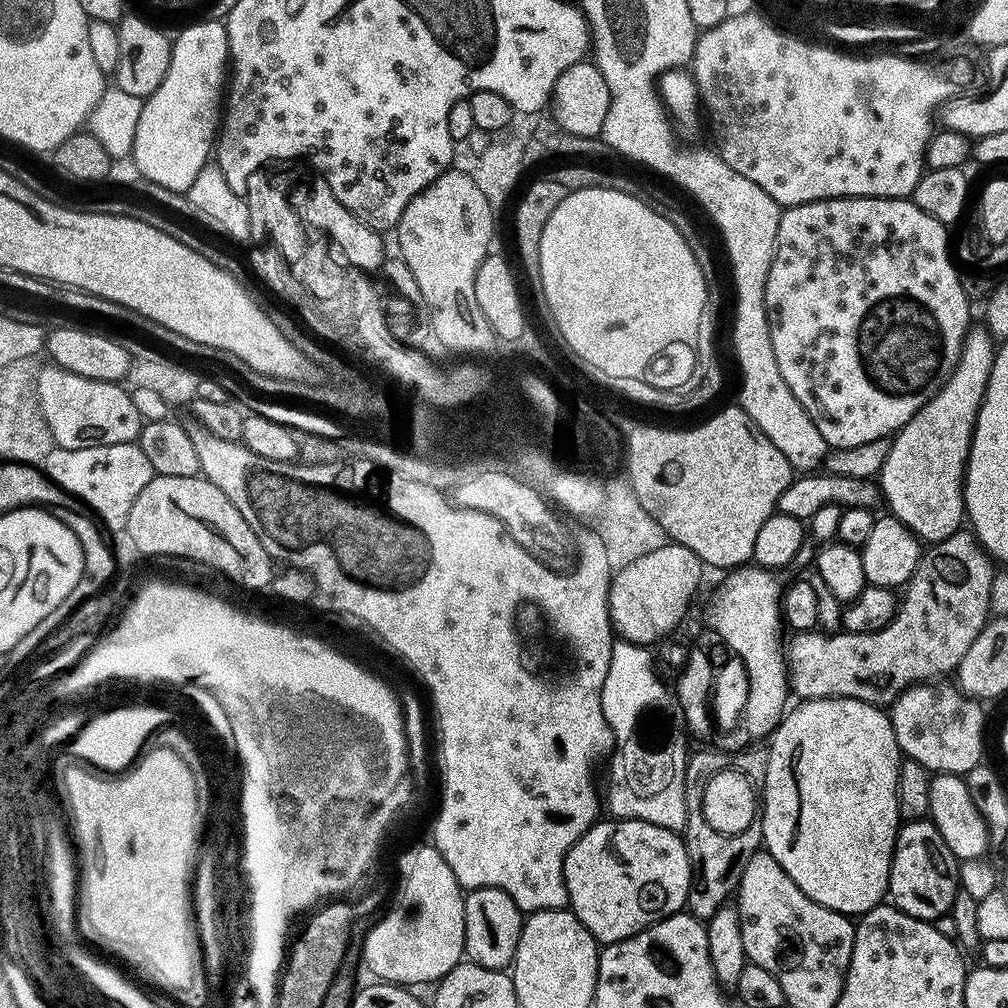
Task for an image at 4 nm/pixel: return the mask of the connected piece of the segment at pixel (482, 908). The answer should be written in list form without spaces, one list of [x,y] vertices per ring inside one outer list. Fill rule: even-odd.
[[[474,888],[464,897],[464,955],[486,970],[511,969],[518,950],[518,938],[524,929],[525,913],[501,888]]]

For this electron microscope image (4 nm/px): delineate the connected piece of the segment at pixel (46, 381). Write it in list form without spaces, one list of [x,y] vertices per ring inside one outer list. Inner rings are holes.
[[[57,366],[49,367],[35,373],[35,387],[55,447],[82,450],[86,446],[130,444],[139,437],[142,421],[128,390],[119,383],[91,380]]]

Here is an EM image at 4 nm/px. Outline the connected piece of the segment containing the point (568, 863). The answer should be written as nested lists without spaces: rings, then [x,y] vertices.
[[[601,819],[599,822],[593,824],[586,834],[582,834],[582,838],[578,838],[578,842],[574,842],[574,846],[569,850],[564,859],[564,885],[568,891],[570,911],[579,918],[582,922],[582,926],[586,926],[588,933],[604,946],[630,938],[634,934],[646,930],[651,924],[656,924],[668,916],[673,916],[675,912],[681,911],[681,909],[687,905],[688,891],[692,889],[692,867],[690,866],[688,851],[684,845],[683,835],[677,834],[671,828],[654,826],[645,820],[607,819],[608,820]]]

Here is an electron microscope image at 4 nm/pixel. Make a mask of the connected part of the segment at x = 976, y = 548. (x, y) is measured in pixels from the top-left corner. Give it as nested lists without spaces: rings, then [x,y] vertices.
[[[961,530],[950,534],[950,538],[939,540],[937,544],[931,545],[921,555],[918,566],[914,570],[914,574],[908,580],[906,587],[903,589],[902,595],[898,600],[898,607],[894,618],[882,630],[877,632],[867,632],[866,634],[857,634],[856,632],[845,632],[843,630],[829,635],[821,630],[809,630],[807,632],[796,632],[793,640],[789,639],[786,644],[786,659],[788,662],[788,679],[790,688],[793,693],[797,692],[800,700],[829,700],[830,698],[850,698],[851,700],[861,700],[867,704],[877,706],[890,706],[906,689],[914,684],[923,684],[925,682],[936,682],[947,674],[955,673],[956,667],[962,662],[962,658],[966,658],[966,650],[970,650],[974,638],[978,638],[978,634],[983,630],[985,624],[990,619],[992,607],[990,606],[990,582],[994,575],[994,561],[988,555],[988,551],[980,544],[975,535],[971,531]]]

